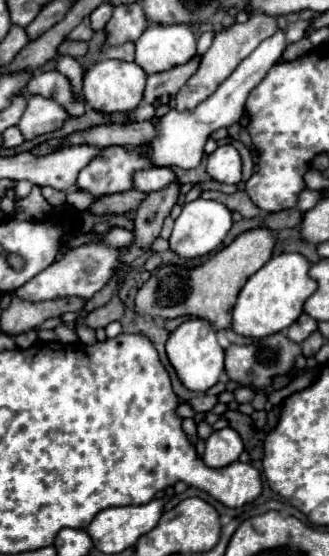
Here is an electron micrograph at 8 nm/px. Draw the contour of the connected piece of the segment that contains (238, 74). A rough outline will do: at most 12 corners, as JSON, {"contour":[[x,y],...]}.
{"contour":[[297,20],[265,38],[193,112],[155,124],[155,166],[195,168],[209,134],[239,122],[249,92],[289,44]]}

